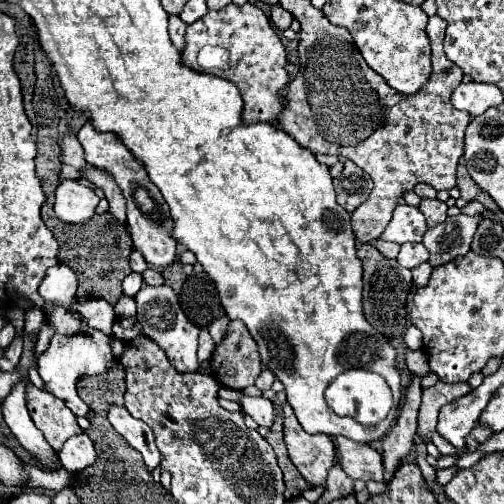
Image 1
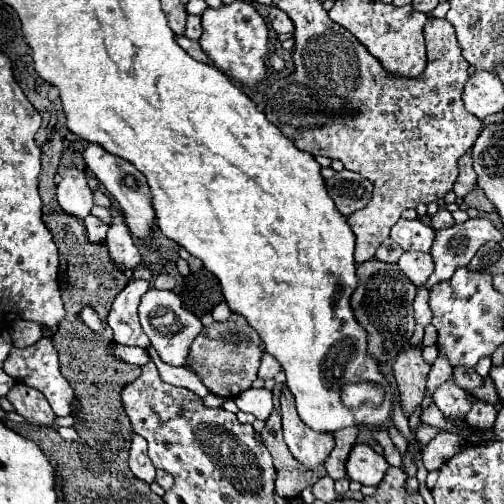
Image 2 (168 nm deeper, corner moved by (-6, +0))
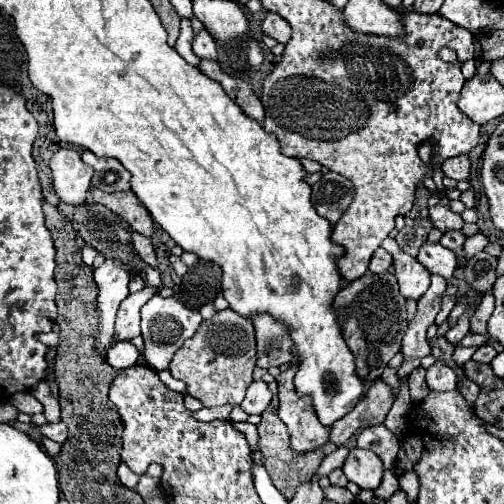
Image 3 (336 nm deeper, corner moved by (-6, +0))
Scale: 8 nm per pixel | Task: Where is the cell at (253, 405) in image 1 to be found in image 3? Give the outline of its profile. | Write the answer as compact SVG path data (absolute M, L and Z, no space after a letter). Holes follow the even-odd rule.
M252 381L248 385L248 389L246 389L246 399L242 401L240 407L248 415L252 415L252 413L258 413L260 415L268 407L270 399L272 399L272 393L270 393L268 385L264 381Z

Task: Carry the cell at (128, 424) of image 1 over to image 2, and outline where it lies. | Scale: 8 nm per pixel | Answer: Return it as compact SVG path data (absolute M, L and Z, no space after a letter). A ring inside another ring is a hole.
M132 433L132 447L130 447L130 461L128 461L128 465L130 465L132 473L138 479L142 479L146 483L152 483L154 477L156 477L156 469L154 469L152 461L148 461L146 449L148 449L148 443L144 443L144 439L140 435Z

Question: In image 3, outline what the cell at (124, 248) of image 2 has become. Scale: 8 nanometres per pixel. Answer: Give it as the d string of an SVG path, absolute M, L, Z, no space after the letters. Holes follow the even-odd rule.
M106 259L102 267L94 273L94 281L98 285L96 311L100 317L100 323L98 323L100 331L94 347L96 347L96 353L104 357L108 349L118 343L114 333L114 321L122 299L128 297L128 273L124 271L120 261Z

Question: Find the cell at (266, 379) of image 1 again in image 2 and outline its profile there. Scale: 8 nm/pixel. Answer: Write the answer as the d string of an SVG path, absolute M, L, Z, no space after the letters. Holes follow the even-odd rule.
M268 353L262 355L262 365L260 365L260 371L258 371L258 377L260 379L274 379L274 375L282 371L280 363L276 359L272 359Z

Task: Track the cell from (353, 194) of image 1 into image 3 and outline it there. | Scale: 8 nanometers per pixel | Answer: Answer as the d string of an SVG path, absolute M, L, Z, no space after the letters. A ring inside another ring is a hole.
M328 171L318 183L312 185L312 203L314 209L322 213L324 219L336 223L348 205L354 199L354 185L340 177L338 173Z

